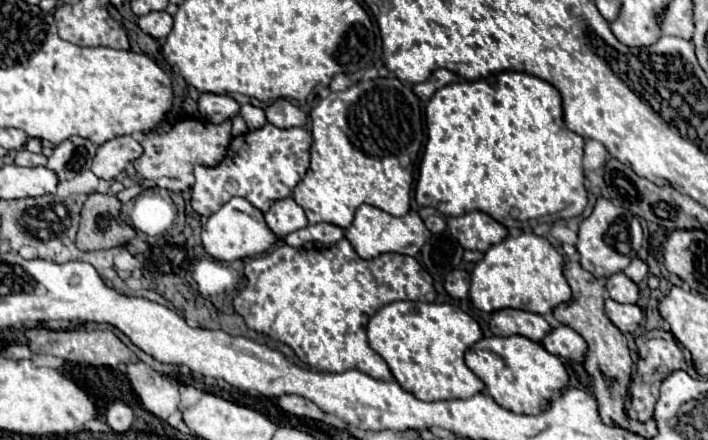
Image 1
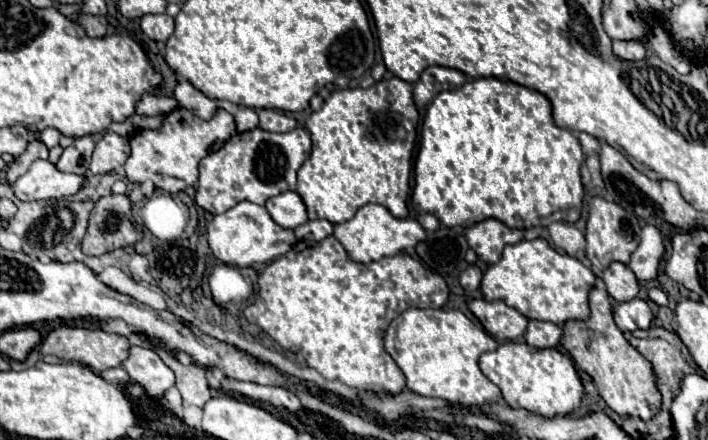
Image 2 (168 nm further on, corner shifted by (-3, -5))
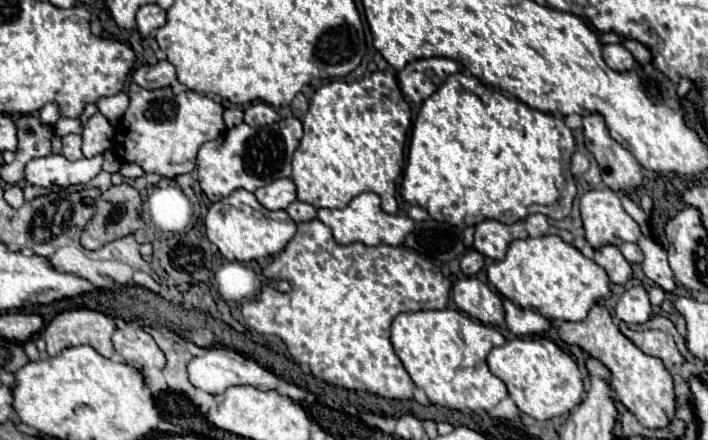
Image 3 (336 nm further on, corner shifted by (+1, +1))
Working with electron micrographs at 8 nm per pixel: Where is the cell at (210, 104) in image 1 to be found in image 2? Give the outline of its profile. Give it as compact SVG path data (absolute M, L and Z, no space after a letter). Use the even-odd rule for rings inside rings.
M183 80L183 82L177 82L177 86L175 86L175 90L173 90L173 98L177 100L177 104L179 104L181 108L191 110L193 114L201 116L203 120L209 120L209 116L213 116L213 112L215 112L215 108L217 108L215 100L203 96L201 92L197 92L197 90L195 90L189 82L185 82L185 80Z

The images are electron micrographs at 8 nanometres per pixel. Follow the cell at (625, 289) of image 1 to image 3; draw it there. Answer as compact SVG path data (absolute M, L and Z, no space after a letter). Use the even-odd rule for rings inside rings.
M603 246L601 250L595 252L593 260L607 272L613 284L623 286L631 278L631 264L625 260L617 246Z

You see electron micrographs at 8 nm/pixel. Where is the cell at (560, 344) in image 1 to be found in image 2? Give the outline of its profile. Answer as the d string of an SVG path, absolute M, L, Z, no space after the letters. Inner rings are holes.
M529 320L525 330L525 342L535 348L557 348L559 346L561 328L553 322Z

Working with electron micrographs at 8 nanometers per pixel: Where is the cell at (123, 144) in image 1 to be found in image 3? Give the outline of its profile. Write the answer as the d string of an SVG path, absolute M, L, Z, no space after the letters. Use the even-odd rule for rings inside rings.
M97 112L87 124L85 130L81 132L83 140L83 156L85 158L93 158L97 154L103 154L107 150L113 148L113 138L115 138L115 130L111 126L111 122Z

